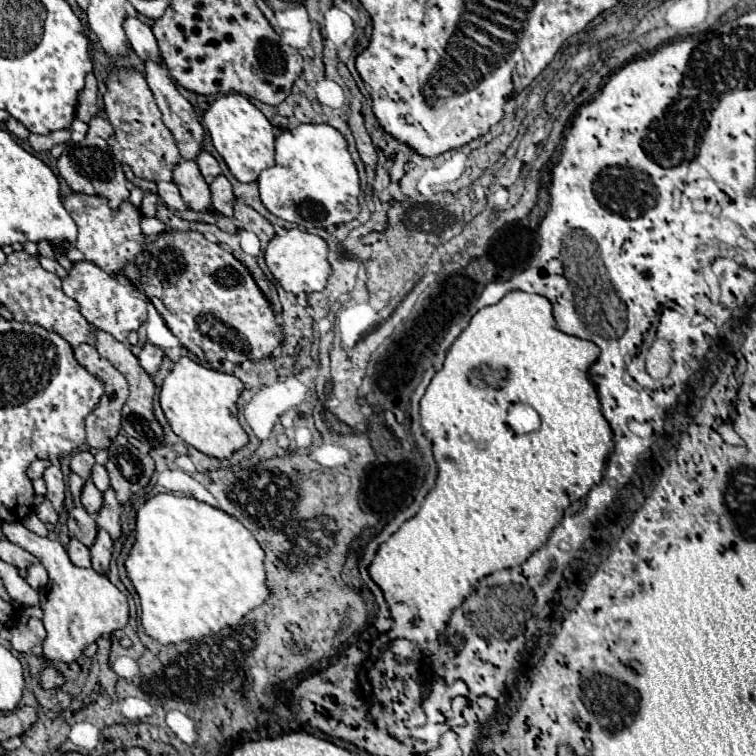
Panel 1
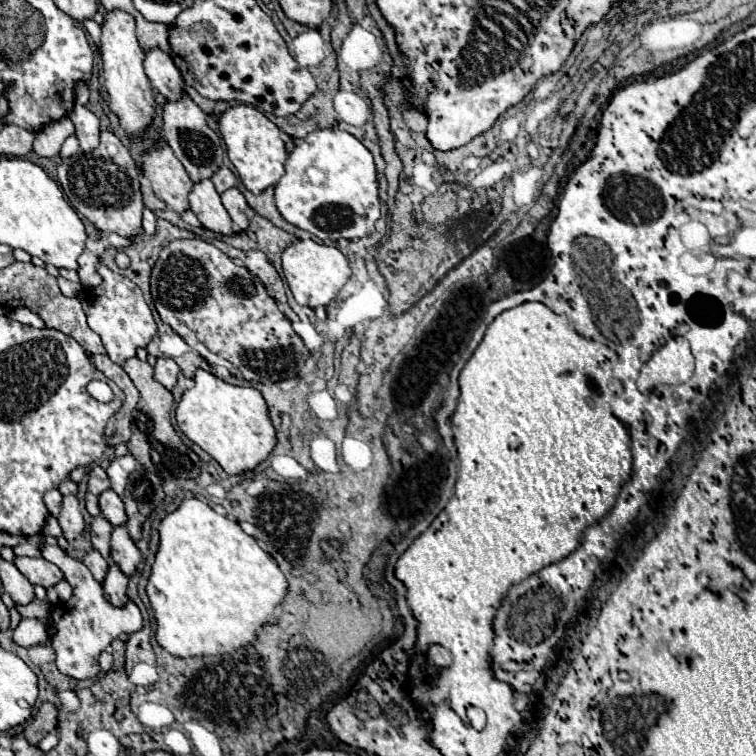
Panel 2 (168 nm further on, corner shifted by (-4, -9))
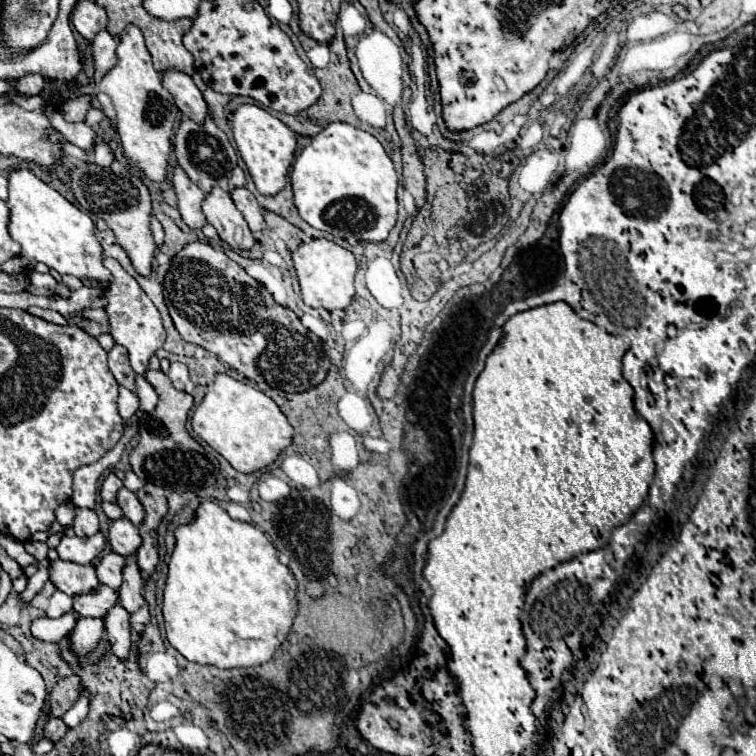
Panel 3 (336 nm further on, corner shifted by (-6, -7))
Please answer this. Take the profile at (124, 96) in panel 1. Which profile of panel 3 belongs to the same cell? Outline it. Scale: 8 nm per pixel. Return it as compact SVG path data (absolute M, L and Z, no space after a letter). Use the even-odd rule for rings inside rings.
M175 165L173 167L173 177L171 177L175 195L177 195L177 209L183 217L183 221L191 229L201 229L205 225L205 215L201 211L201 203L205 199L205 193L185 175L185 171Z

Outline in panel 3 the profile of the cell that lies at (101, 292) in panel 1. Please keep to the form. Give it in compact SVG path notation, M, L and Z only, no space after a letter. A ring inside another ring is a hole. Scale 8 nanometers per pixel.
M103 259L105 269L111 273L109 289L105 291L105 313L109 319L109 333L115 339L117 345L123 345L129 351L129 361L135 373L143 373L149 365L149 357L165 343L165 329L161 323L161 315L157 307L151 303L151 299L145 295L145 291L139 287L139 283L115 261L115 259Z

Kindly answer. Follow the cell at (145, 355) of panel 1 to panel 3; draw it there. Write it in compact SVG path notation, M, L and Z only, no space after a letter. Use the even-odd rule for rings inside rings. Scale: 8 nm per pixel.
M171 361L171 367L169 367L169 379L173 383L175 389L185 389L187 381L189 381L189 373L187 373L187 367L179 361Z

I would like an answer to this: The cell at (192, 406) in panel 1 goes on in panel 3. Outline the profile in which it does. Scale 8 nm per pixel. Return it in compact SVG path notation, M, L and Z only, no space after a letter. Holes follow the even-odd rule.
M217 373L211 389L203 401L193 409L193 431L219 455L223 455L233 469L241 473L253 473L271 465L277 455L291 445L293 429L277 403L265 393L231 379L225 373Z

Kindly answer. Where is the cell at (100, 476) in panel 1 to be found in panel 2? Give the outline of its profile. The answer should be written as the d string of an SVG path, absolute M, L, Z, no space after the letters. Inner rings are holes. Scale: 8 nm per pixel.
M125 455L125 457L117 457L113 459L113 463L107 467L107 475L111 479L111 489L117 493L117 495L123 495L125 491L125 485L127 485L127 479L129 475L135 471L137 467L137 461L133 455Z

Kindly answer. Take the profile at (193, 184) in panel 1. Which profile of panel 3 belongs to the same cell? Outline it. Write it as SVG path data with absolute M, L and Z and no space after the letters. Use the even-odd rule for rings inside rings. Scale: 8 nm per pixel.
M213 187L203 201L203 213L207 221L217 229L221 241L225 241L231 249L251 249L255 245L255 237L247 227L243 215L235 209L231 197L221 187Z

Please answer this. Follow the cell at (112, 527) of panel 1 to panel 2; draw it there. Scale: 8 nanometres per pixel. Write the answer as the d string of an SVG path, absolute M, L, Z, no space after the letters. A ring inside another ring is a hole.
M115 527L111 535L111 561L117 565L125 577L133 577L141 561L137 545L131 541L125 527Z

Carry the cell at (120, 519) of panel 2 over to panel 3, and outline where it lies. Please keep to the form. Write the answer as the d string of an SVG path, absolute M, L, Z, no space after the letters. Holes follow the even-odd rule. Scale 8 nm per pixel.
M125 487L119 489L119 493L117 493L117 505L121 507L125 519L129 519L135 527L141 525L141 519L143 519L143 515L145 515L145 511L143 511L141 503L137 501L135 493L131 493L131 491L125 489Z

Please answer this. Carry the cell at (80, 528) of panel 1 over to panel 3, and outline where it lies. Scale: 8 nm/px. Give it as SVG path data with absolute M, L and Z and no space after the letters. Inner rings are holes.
M117 519L109 523L109 531L107 531L107 541L111 545L111 549L119 555L131 555L137 551L137 547L141 545L141 537L139 531L125 519Z

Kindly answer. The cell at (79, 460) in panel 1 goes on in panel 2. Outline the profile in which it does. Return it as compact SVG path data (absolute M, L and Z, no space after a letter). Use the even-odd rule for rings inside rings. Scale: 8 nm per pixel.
M95 465L93 469L91 469L91 473L89 473L89 491L93 493L93 495L101 495L103 491L107 491L109 487L111 487L111 483L109 483L109 477L107 477L107 473L99 467L99 465Z

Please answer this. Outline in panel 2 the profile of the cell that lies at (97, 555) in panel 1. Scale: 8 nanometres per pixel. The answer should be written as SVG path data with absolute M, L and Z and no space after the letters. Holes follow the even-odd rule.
M115 565L109 567L103 589L105 589L107 601L115 607L123 607L129 601L129 597L127 597L127 577Z

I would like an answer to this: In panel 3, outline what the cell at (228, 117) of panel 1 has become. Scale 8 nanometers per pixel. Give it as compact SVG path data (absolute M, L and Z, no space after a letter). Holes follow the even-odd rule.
M241 105L233 113L231 119L233 139L237 145L237 151L241 159L247 165L249 175L255 181L255 187L261 195L275 195L279 193L285 183L291 169L291 163L295 159L295 147L297 147L297 133L293 133L283 121L267 113L265 109L257 105Z

